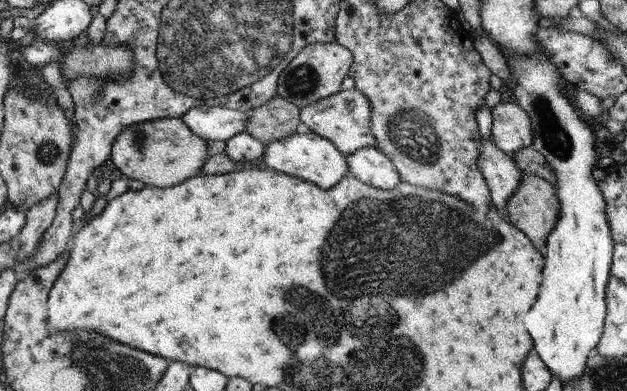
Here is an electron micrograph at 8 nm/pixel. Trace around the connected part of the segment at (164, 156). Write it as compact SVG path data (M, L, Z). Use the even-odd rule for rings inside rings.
M181 117L133 123L119 131L110 159L128 179L141 180L150 187L174 187L199 174L209 158L206 142L191 132Z

